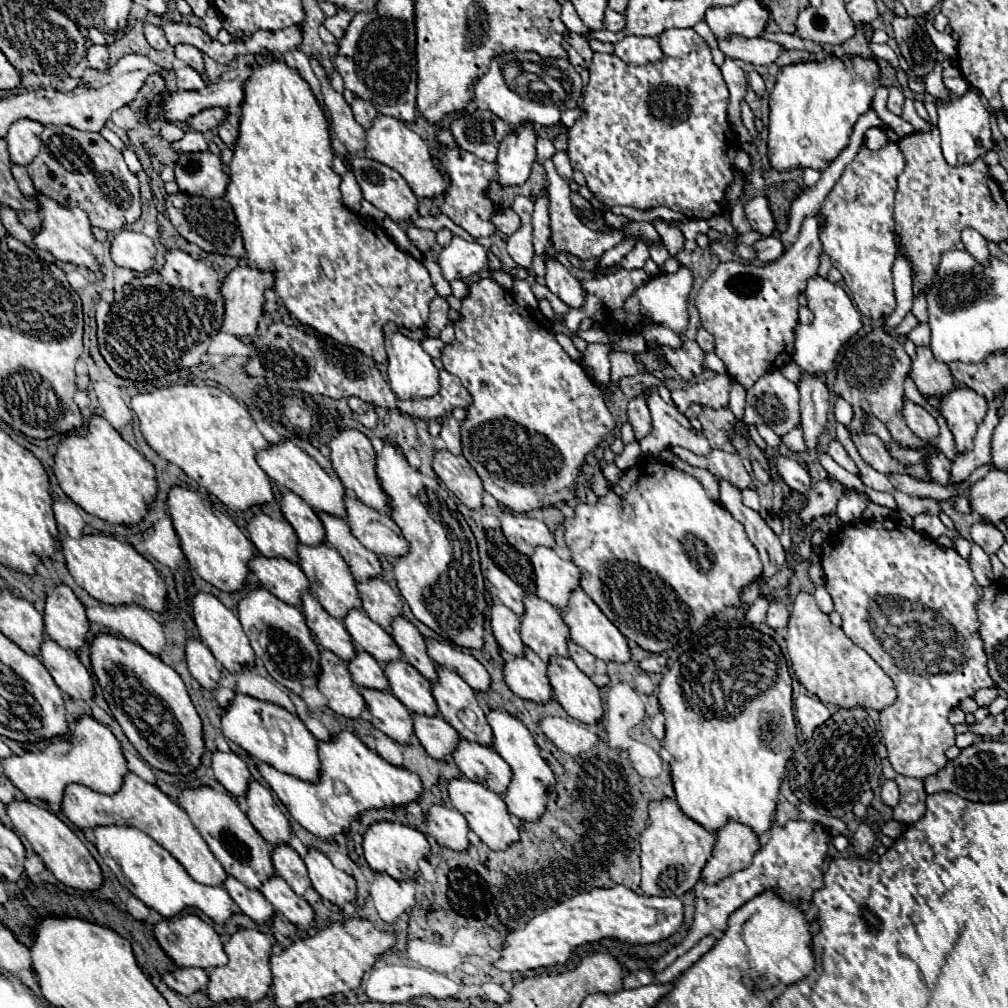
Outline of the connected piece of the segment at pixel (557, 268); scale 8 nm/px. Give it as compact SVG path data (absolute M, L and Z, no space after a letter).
M550 258L546 262L546 286L568 306L572 308L580 308L584 304L584 296L586 292L582 290L580 282L556 260Z

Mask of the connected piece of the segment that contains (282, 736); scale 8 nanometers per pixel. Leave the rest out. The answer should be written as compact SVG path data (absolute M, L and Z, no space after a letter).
M236 694L236 698L224 710L222 734L244 748L250 756L256 756L280 772L296 776L304 782L318 782L320 778L322 768L318 758L318 740L308 732L300 718L292 716L288 710L276 704Z

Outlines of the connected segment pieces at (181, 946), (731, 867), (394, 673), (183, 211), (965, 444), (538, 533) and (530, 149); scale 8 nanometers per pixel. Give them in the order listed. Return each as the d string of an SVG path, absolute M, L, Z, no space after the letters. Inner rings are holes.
M186 914L186 916L176 916L176 918L168 918L168 920L160 920L154 926L154 938L158 940L160 948L172 958L172 962L178 968L188 968L188 966L196 966L196 968L216 968L216 966L224 966L228 962L224 950L222 950L222 942L220 936L214 932L214 928L210 924L206 924L202 918L198 918L196 914Z
M728 822L722 830L716 832L712 858L702 868L700 878L706 884L716 884L722 878L732 876L734 872L744 870L744 866L750 866L758 850L760 850L758 836L748 826Z
M396 660L384 666L390 680L390 692L410 710L422 716L436 716L438 706L432 696L432 684L408 662Z
M182 192L170 194L166 198L166 214L168 214L174 230L188 242L196 244L200 250L210 252L210 254L232 256L236 260L246 258L240 228L238 228L236 216L232 214L232 206L226 198L210 200L210 198L198 198L198 196L190 196L190 194L182 194Z
M956 388L948 396L940 398L940 414L946 418L952 434L954 434L958 452L970 450L974 446L974 436L976 436L976 430L978 430L980 422L986 416L986 410L988 410L986 400L980 394L976 394L974 390L968 390L968 388Z
M504 510L500 514L500 522L502 522L502 532L508 538L508 542L518 552L522 552L526 556L532 556L536 546L556 548L554 534L540 520L534 520L534 518L528 518L524 514L514 514L510 510Z
M532 124L514 128L512 134L500 142L498 148L498 184L500 186L522 186L536 160L536 130Z

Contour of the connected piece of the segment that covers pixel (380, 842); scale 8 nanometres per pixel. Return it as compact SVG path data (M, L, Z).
M376 822L364 836L364 854L374 872L386 872L394 880L414 880L420 872L418 862L430 856L430 844L424 834L396 822Z

